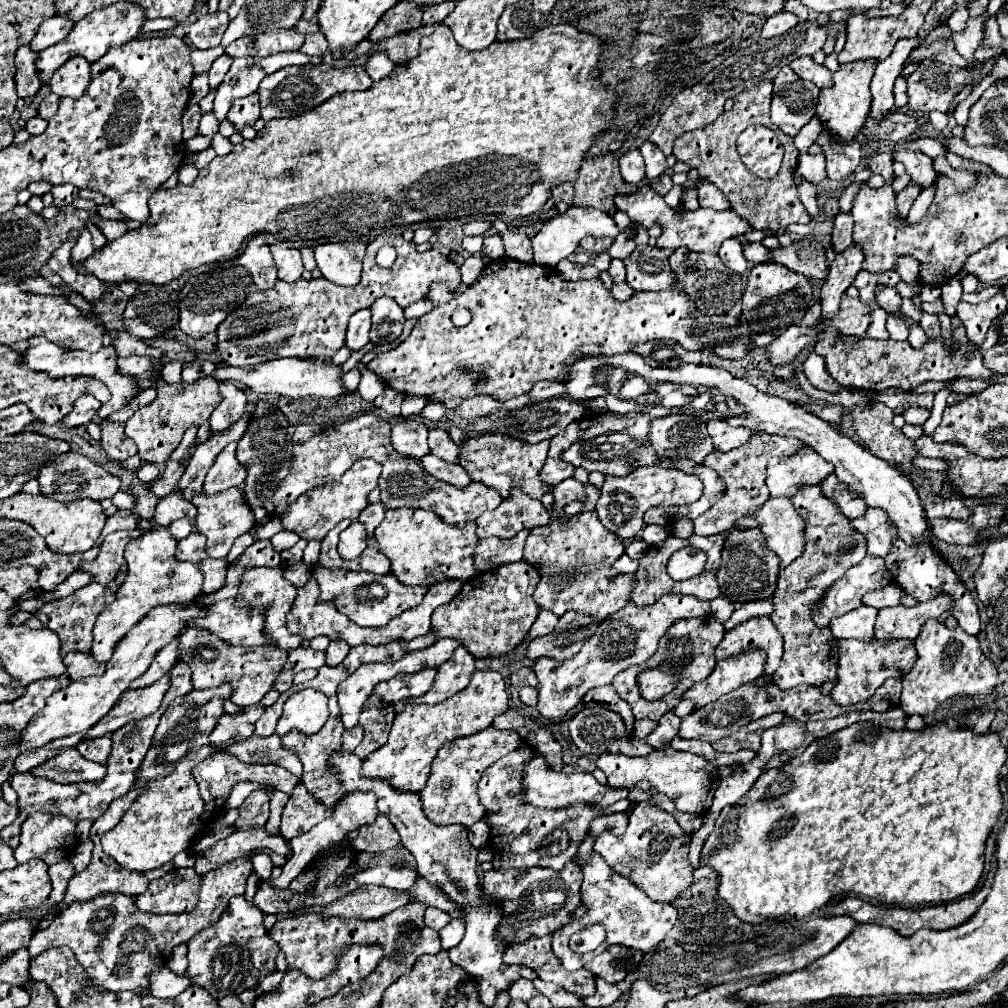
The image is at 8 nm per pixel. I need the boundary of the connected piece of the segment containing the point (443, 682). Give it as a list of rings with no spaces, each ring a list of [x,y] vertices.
[[[459,646],[453,652],[453,656],[445,664],[439,666],[433,688],[427,694],[419,696],[415,702],[435,704],[445,698],[451,698],[453,694],[457,694],[469,684],[469,676],[473,670],[475,670],[475,658],[467,652],[467,648]]]

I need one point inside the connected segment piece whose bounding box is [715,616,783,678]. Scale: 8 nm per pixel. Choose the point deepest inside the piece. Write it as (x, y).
(759, 633)

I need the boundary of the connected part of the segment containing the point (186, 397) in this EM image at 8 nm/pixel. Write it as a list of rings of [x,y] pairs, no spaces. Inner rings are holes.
[[[203,378],[193,384],[181,384],[181,386],[171,386],[163,380],[157,380],[159,394],[153,404],[139,408],[125,426],[125,434],[137,444],[139,448],[139,458],[143,462],[151,464],[163,464],[169,454],[179,446],[183,432],[189,426],[199,426],[201,422],[209,420],[211,412],[219,404],[219,384],[215,378]]]

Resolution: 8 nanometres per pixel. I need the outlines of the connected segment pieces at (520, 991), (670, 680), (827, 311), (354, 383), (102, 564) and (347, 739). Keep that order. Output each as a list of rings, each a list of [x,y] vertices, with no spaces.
[[[517,980],[511,988],[509,988],[509,996],[511,996],[511,1000],[527,1000],[525,996],[529,996],[529,992],[531,994],[535,994],[535,986],[533,986],[533,982],[531,980]]]
[[[645,670],[639,674],[639,688],[641,688],[641,694],[647,698],[647,700],[659,700],[663,698],[667,692],[671,692],[671,688],[675,686],[677,682],[677,676],[673,674],[663,674],[659,670]]]
[[[857,242],[845,248],[843,252],[835,254],[827,282],[821,288],[821,304],[823,304],[821,318],[833,316],[839,310],[841,294],[853,284],[857,272],[861,270],[861,264],[863,264],[863,246],[859,246]]]
[[[357,367],[350,370],[343,377],[343,387],[347,390],[348,393],[355,392],[358,388],[360,382],[360,371]]]
[[[121,530],[121,532],[113,532],[109,536],[105,536],[99,554],[93,562],[85,562],[79,564],[79,572],[87,572],[93,576],[95,582],[103,584],[107,590],[117,592],[117,588],[123,584],[125,576],[127,576],[127,564],[125,564],[125,546],[131,540],[139,540],[145,532],[149,530]]]
[[[357,724],[357,726],[353,726],[353,728],[347,728],[345,732],[343,732],[343,748],[347,748],[347,750],[355,750],[355,746],[361,742],[361,738],[363,738],[363,728]]]

